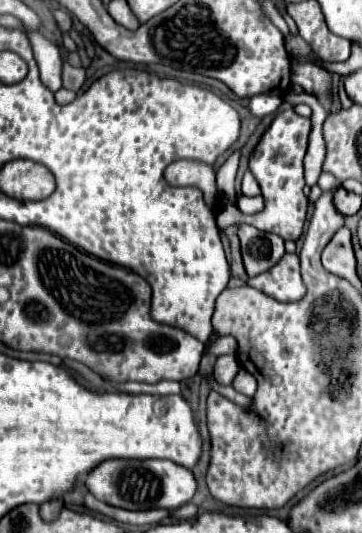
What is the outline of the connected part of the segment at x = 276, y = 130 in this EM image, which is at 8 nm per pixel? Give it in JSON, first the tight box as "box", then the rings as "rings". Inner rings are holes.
{"box":[216,109,311,241],"rings":[[[293,109],[279,111],[269,129],[261,135],[257,147],[253,149],[253,155],[249,157],[249,171],[257,179],[263,197],[265,197],[265,209],[257,215],[245,215],[238,207],[221,203],[216,216],[216,224],[220,230],[225,230],[232,225],[253,225],[261,231],[275,233],[283,237],[285,241],[297,241],[303,235],[305,215],[307,215],[307,197],[303,195],[305,179],[303,179],[303,157],[307,151],[307,141],[311,133],[311,121],[297,115]]]}

